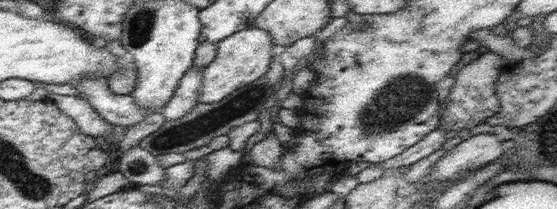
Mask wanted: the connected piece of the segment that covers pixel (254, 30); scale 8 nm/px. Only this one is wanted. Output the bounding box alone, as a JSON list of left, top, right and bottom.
[198,26,274,103]

